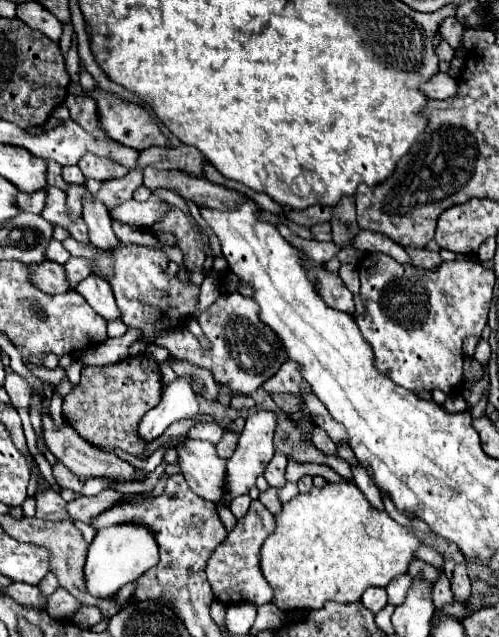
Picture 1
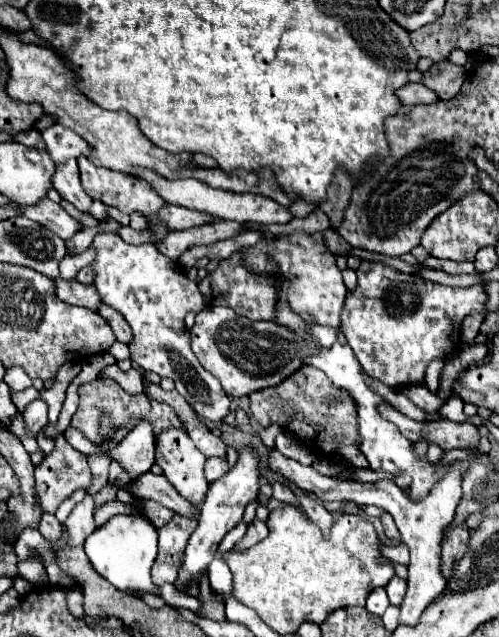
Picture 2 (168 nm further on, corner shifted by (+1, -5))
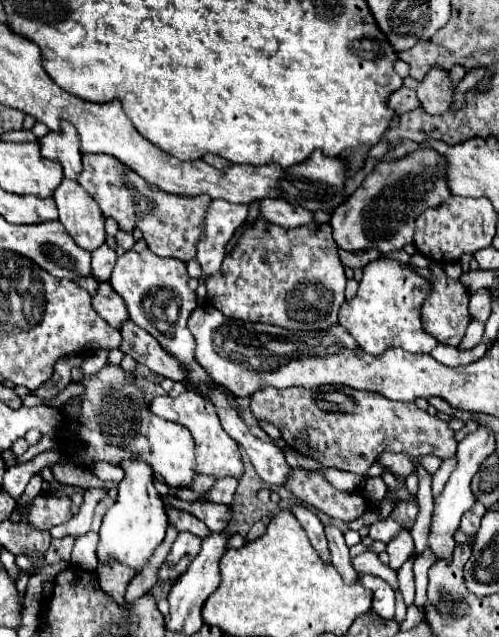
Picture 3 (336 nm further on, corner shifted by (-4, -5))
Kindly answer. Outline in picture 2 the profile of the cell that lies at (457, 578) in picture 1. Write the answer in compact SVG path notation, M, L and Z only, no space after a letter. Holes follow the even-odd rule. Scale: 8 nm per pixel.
M458 523L448 529L444 545L442 545L442 573L448 579L452 573L452 565L462 559L468 549L468 527L466 523Z

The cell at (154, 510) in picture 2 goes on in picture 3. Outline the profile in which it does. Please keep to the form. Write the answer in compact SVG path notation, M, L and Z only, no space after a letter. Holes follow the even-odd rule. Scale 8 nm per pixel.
M167 507L167 517L169 517L169 523L175 525L177 531L191 531L191 533L195 533L199 537L207 537L209 535L207 525L203 525L197 517L193 517L187 511L179 511L179 509L173 509L173 507Z

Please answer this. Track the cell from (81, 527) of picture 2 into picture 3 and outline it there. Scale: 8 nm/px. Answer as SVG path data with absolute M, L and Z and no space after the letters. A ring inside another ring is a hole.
M89 531L81 537L75 537L75 545L73 545L73 553L71 553L71 563L75 567L81 567L85 571L95 571L99 565L99 559L95 555L95 547L97 547L97 533Z

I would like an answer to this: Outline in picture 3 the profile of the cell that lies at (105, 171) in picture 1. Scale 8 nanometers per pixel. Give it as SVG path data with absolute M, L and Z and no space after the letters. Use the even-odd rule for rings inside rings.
M83 155L83 173L77 179L83 189L97 201L105 217L115 217L119 227L125 231L133 231L139 227L149 249L159 257L175 257L181 261L189 261L195 257L195 245L203 235L203 215L211 203L207 195L183 197L169 195L145 183L137 173L125 167L121 161L109 155Z

